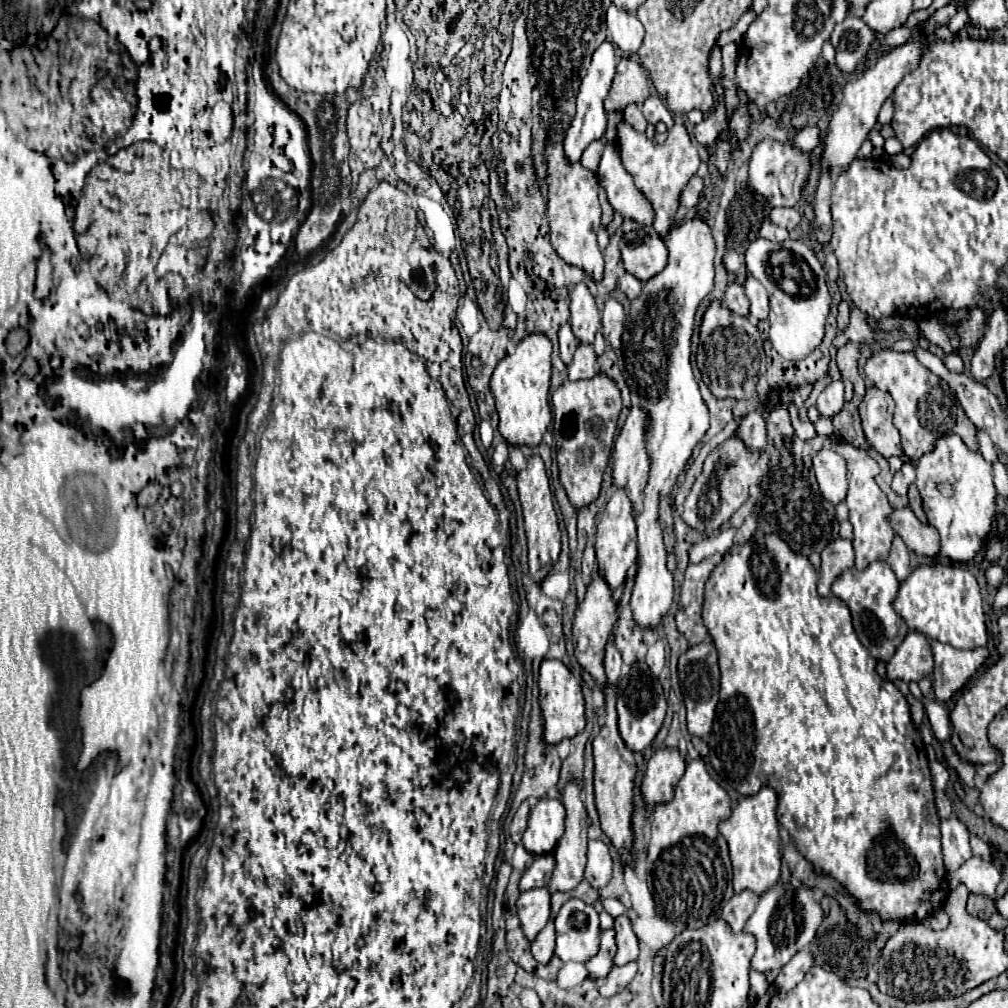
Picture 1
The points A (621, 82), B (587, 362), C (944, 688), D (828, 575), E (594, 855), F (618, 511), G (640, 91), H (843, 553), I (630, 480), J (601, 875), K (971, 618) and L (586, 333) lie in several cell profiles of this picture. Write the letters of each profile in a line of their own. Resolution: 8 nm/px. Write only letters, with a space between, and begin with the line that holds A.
A G
B
C
D H
E J
F
I
K
L

